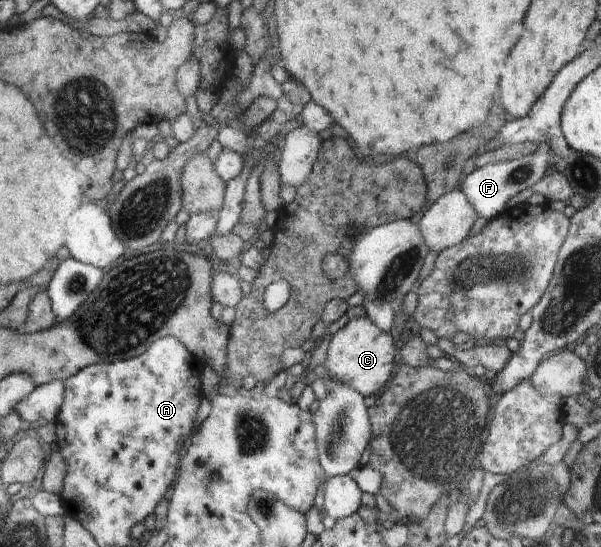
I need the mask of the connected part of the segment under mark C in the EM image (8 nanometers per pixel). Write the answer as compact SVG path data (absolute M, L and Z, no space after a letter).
M367 315L349 319L347 324L337 331L328 345L325 378L337 379L349 383L364 397L377 396L393 372L395 362L395 340L391 332L381 330Z

